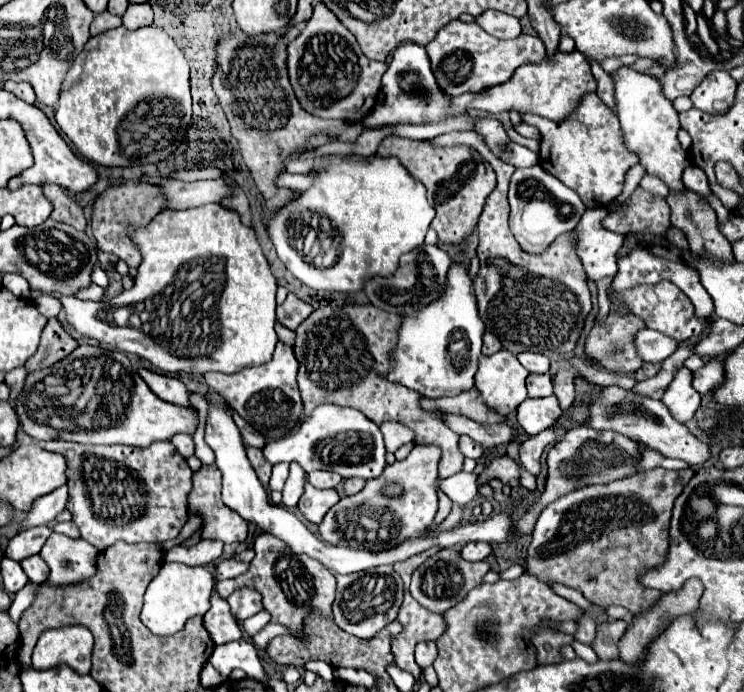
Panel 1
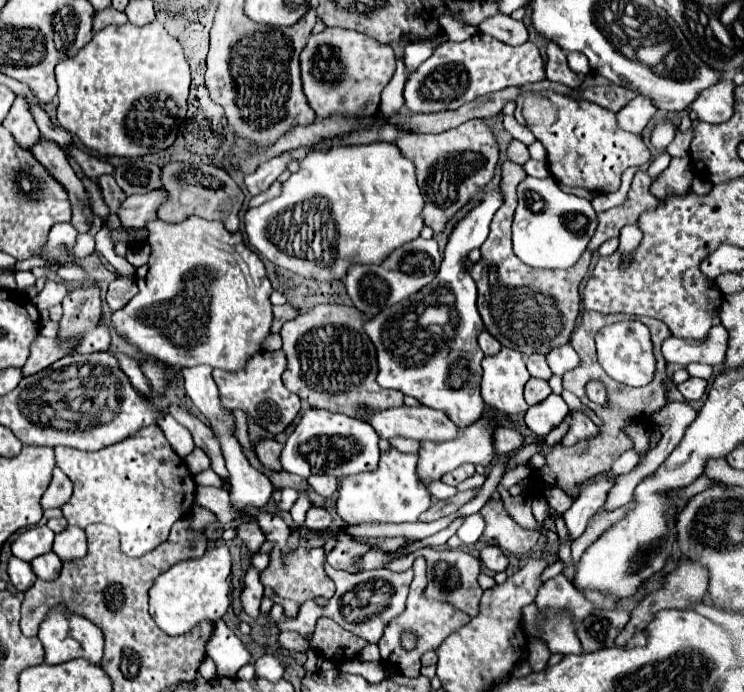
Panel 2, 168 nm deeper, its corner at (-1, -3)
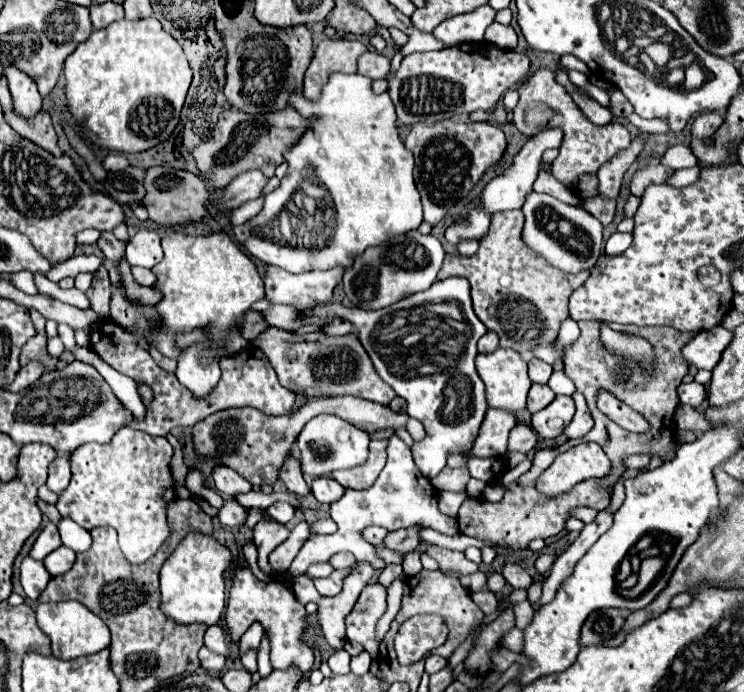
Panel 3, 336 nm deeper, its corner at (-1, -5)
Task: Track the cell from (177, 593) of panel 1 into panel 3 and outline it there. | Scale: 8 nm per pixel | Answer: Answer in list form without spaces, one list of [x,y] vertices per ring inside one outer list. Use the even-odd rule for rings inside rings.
[[[190,534],[174,550],[160,570],[160,610],[176,624],[218,624],[226,606],[224,572],[234,564],[230,548],[216,542],[212,536]]]

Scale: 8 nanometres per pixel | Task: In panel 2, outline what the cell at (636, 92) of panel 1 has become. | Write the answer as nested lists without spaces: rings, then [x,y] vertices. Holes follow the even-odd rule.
[[[664,120],[662,124],[658,124],[656,128],[654,128],[654,132],[652,132],[652,146],[656,148],[656,150],[666,150],[666,146],[674,140],[674,134],[676,134],[676,128],[672,126],[672,122],[670,120]]]

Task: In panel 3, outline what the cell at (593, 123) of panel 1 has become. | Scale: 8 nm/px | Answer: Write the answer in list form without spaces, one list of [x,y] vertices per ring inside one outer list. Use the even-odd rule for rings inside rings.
[[[536,70],[528,80],[518,88],[520,92],[520,102],[513,110],[512,123],[522,133],[528,137],[536,135],[541,128],[559,127],[564,132],[562,144],[560,144],[560,154],[552,162],[552,174],[556,180],[560,180],[566,188],[576,188],[580,178],[586,174],[596,174],[600,166],[610,162],[618,152],[626,150],[630,146],[630,132],[626,126],[618,122],[610,122],[604,126],[592,124],[584,114],[580,114],[580,108],[574,104],[570,94],[554,80],[554,72],[550,70]],[[533,100],[533,105],[531,104]],[[537,104],[548,104],[554,110],[554,118],[549,121],[546,127],[535,127],[528,125],[525,121],[525,112],[528,106],[537,106]]]

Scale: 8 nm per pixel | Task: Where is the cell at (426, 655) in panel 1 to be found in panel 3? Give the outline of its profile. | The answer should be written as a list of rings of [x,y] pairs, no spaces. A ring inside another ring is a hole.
[[[430,654],[430,656],[426,658],[426,672],[428,672],[428,674],[434,674],[434,672],[442,670],[444,666],[446,666],[446,658],[442,658],[442,656]]]

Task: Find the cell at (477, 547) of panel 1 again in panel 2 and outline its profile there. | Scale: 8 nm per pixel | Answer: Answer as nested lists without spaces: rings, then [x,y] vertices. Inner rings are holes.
[[[486,546],[480,550],[480,560],[494,572],[504,572],[508,568],[508,560],[498,546]]]

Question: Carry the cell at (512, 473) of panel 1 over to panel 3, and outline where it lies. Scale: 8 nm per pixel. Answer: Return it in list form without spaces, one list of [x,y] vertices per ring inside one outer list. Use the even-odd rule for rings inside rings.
[[[410,526],[404,530],[390,532],[384,538],[384,546],[390,550],[396,550],[396,552],[412,552],[420,544],[420,530],[422,530],[422,526]]]

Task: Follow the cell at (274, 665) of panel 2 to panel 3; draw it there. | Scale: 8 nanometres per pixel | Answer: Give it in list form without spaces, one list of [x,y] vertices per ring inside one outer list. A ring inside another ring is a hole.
[[[244,568],[236,574],[236,580],[232,584],[230,598],[228,598],[228,608],[226,608],[228,632],[232,636],[233,643],[239,642],[242,634],[246,632],[246,628],[254,620],[258,620],[264,626],[264,630],[270,634],[270,644],[272,644],[270,662],[272,662],[272,668],[286,670],[290,666],[296,666],[300,672],[308,672],[312,668],[314,652],[304,642],[300,642],[300,634],[304,630],[306,616],[308,614],[306,614],[304,606],[294,600],[292,590],[284,588],[280,582],[276,582],[276,580],[272,580],[270,584],[260,582],[248,568]]]

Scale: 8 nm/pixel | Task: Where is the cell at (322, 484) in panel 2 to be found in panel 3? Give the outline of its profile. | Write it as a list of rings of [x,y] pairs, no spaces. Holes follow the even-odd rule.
[[[322,476],[322,478],[316,478],[314,484],[312,484],[312,492],[316,496],[318,502],[322,504],[332,504],[336,502],[342,494],[344,494],[344,488],[330,476]]]

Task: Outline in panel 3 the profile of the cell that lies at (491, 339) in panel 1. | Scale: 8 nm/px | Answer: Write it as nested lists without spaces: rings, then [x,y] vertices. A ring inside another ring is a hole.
[[[488,330],[488,332],[478,340],[478,352],[480,352],[480,354],[488,354],[488,352],[494,352],[496,348],[498,348],[498,336]]]

